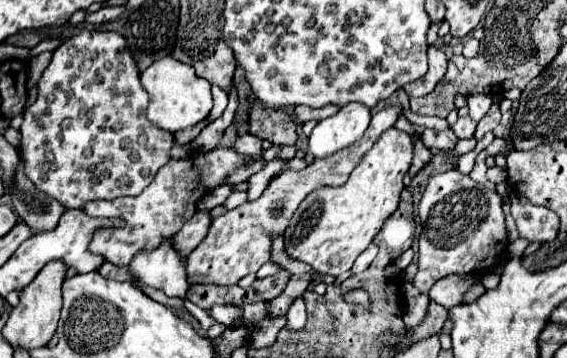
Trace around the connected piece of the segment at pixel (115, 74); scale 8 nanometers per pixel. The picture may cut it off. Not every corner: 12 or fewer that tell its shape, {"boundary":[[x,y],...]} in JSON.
{"boundary":[[111,31],[53,51],[25,173],[67,209],[139,195],[173,135]]}

